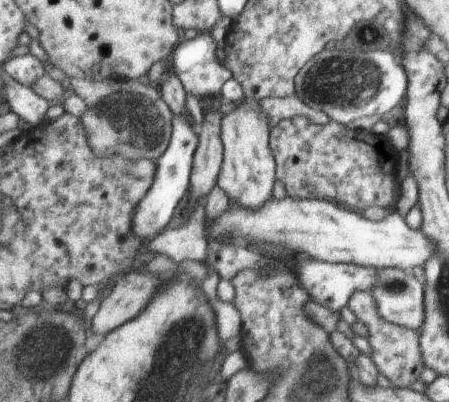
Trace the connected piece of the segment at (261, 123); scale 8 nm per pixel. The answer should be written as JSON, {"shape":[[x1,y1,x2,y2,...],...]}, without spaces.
{"shape":[[243,98,236,102,228,114,223,114,221,124,221,140,224,142,224,161,218,176,218,186,233,200,237,206,245,206,247,210,263,208,273,197,273,182,275,182,276,164,273,164,273,149,270,145,272,125,269,116,261,112,261,106,253,98]]}

